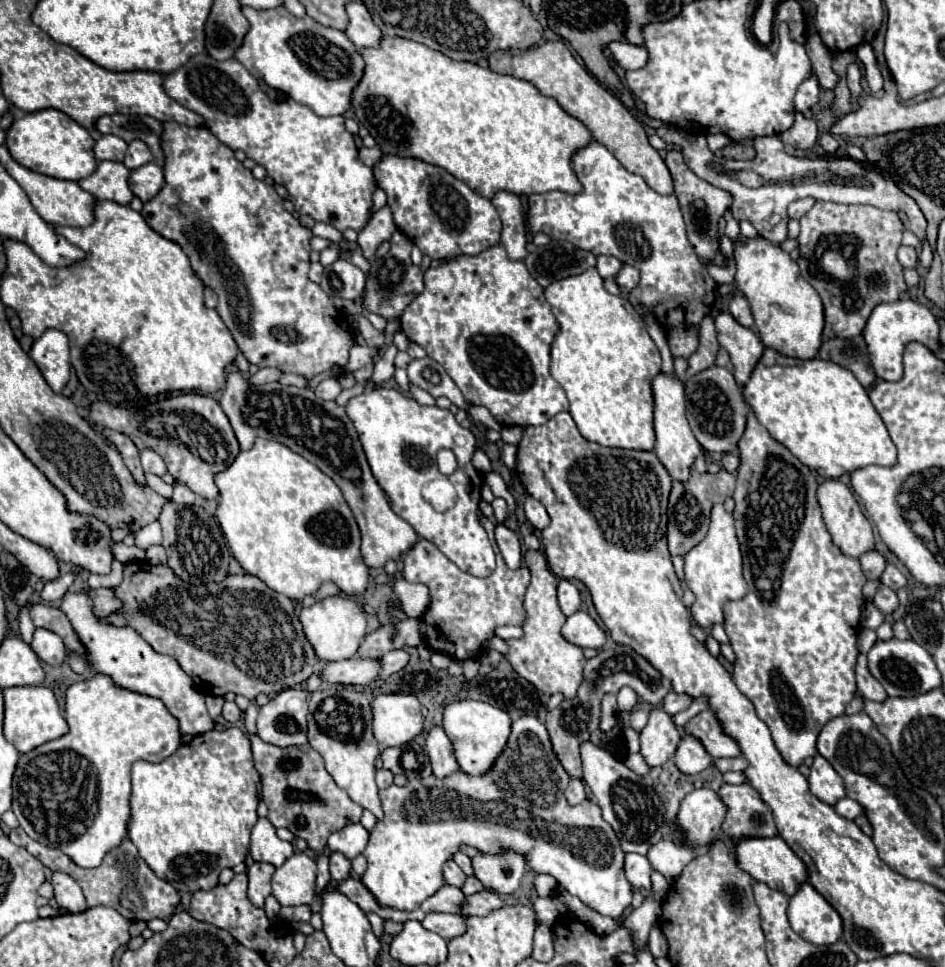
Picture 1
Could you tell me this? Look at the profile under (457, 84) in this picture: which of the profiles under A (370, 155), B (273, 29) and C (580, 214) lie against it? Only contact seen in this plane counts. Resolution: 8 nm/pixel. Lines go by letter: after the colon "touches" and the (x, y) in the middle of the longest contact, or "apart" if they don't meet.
A: touches (380, 149)
B: touches (360, 80)
C: touches (576, 175)

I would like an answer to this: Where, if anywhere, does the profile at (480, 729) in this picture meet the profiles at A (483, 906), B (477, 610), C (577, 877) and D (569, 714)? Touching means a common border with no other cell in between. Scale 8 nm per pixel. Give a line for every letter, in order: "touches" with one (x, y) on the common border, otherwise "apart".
A: apart
B: apart
C: touches (497, 756)
D: apart

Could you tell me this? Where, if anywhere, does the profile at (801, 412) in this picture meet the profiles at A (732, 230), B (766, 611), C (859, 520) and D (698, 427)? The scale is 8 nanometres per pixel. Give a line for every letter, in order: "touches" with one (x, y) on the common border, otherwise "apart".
A: apart
B: touches (782, 443)
C: touches (828, 479)
D: touches (744, 398)

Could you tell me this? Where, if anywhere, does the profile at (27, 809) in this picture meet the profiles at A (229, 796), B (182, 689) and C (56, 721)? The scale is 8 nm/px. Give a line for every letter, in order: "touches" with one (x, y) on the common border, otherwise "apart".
A: touches (131, 781)
B: touches (130, 689)
C: touches (53, 739)

